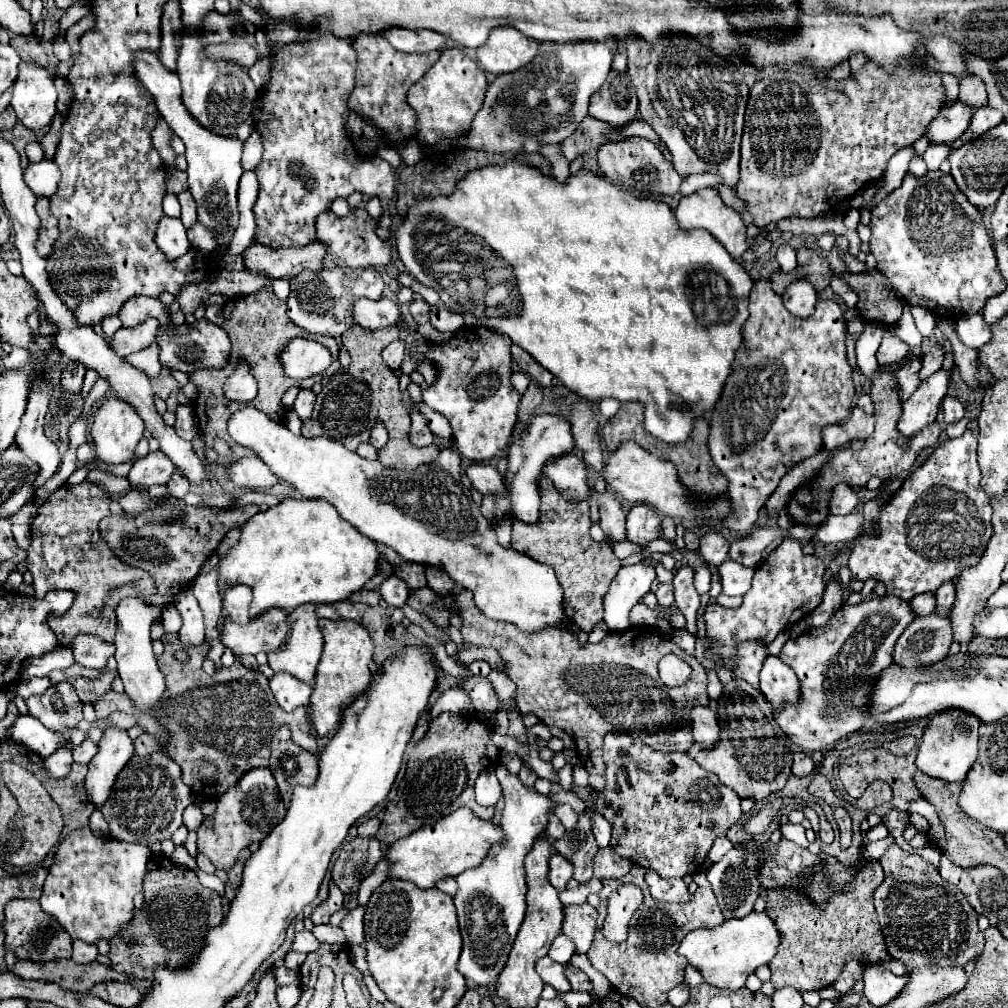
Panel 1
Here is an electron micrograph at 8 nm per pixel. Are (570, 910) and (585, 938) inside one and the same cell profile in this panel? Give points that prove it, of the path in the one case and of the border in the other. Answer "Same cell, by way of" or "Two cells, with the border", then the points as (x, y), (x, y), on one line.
Same cell, by way of (581, 925)

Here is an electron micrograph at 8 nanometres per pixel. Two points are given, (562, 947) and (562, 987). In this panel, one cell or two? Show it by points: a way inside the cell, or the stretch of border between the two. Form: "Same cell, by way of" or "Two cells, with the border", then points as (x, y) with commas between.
Two cells, with the border (548, 956), (551, 959), (553, 959), (553, 961), (556, 961), (557, 963), (561, 963), (561, 965), (566, 966)

